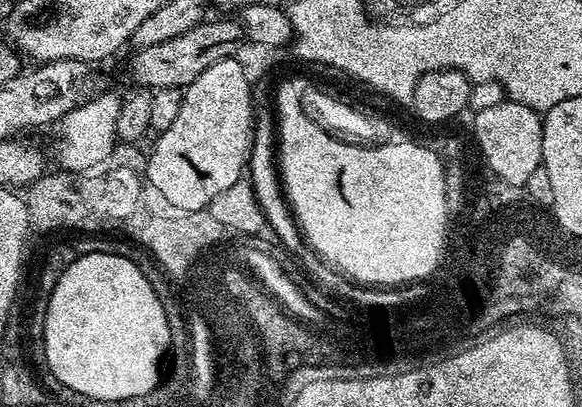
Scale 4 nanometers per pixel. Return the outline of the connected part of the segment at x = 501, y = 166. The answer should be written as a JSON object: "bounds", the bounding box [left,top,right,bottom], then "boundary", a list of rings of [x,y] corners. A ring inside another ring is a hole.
{"bounds":[473,100,543,185],"boundary":[[[507,100],[492,108],[479,110],[473,117],[474,138],[478,141],[483,160],[490,165],[489,173],[508,184],[525,185],[528,176],[542,165],[543,115],[524,104]]]}

